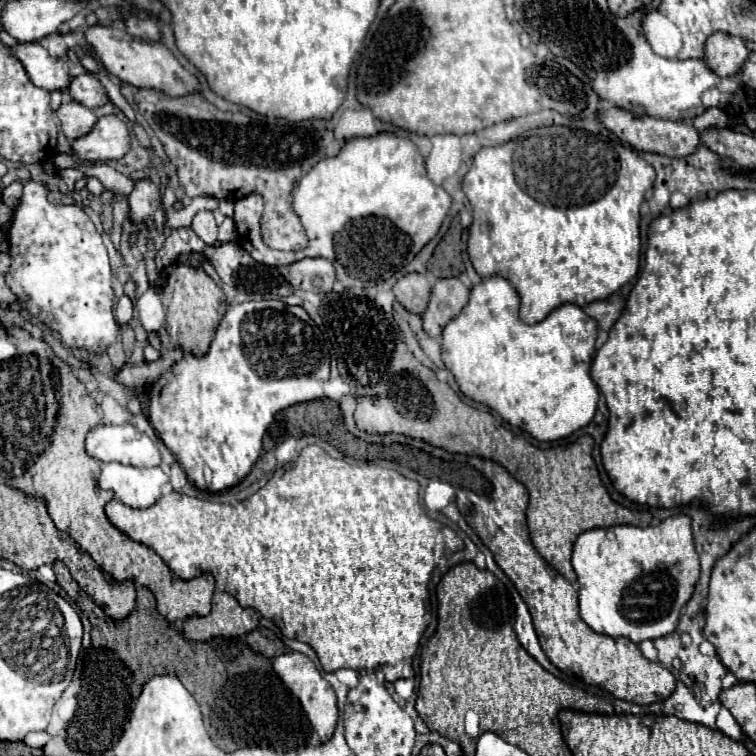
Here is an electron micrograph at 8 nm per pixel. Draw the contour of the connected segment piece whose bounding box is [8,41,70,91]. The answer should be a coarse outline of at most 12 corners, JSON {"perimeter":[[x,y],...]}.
{"perimeter":[[38,43],[8,47],[30,81],[46,91],[64,91],[68,63],[50,57]]}

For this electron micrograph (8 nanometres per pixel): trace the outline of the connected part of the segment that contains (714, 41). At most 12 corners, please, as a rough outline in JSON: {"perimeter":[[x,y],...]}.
{"perimeter":[[712,33],[704,61],[718,77],[734,77],[748,57],[740,37]]}

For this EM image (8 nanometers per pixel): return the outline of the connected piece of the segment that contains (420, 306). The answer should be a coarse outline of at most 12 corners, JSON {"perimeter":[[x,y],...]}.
{"perimeter":[[408,273],[392,291],[404,309],[422,315],[432,285]]}

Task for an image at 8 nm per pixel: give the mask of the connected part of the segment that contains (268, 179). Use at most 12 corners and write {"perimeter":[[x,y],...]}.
{"perimeter":[[194,93],[134,103],[188,197],[258,193],[264,243],[308,245],[294,179],[330,129],[258,123]]}

